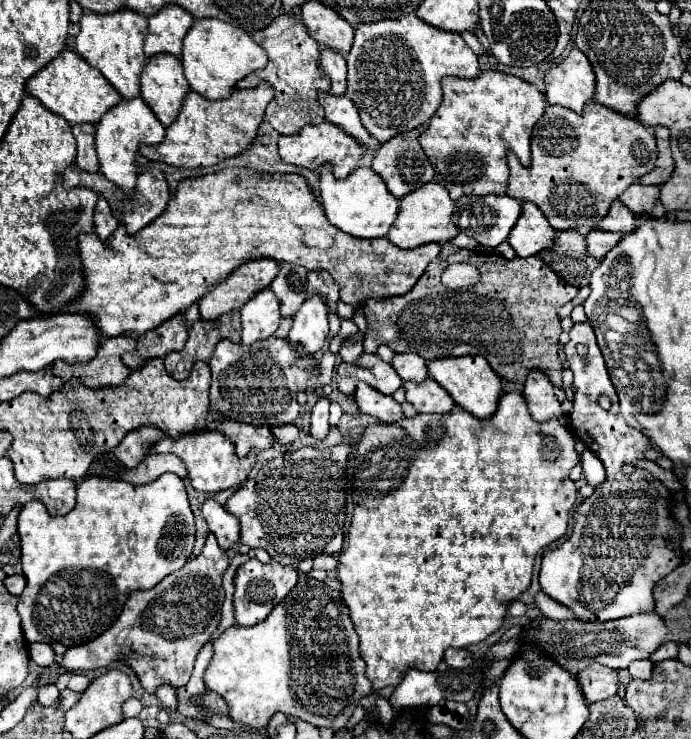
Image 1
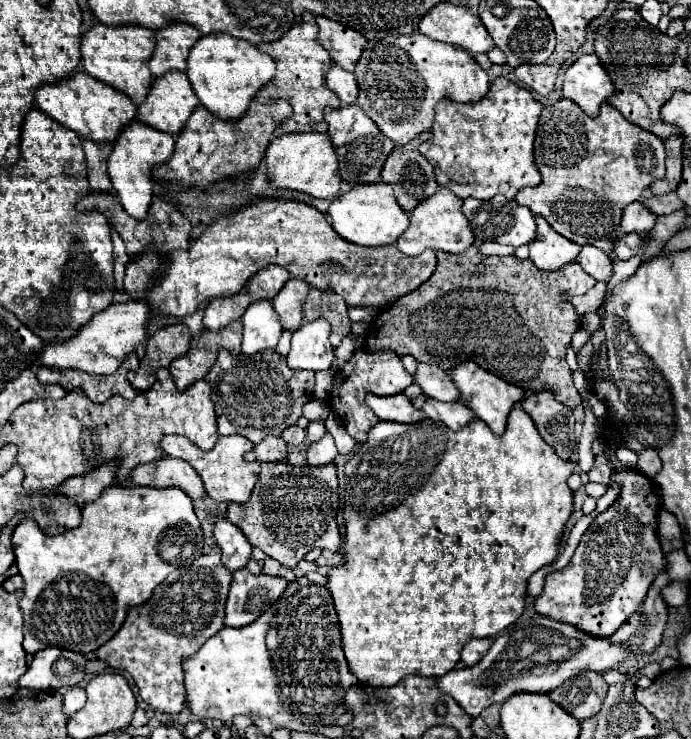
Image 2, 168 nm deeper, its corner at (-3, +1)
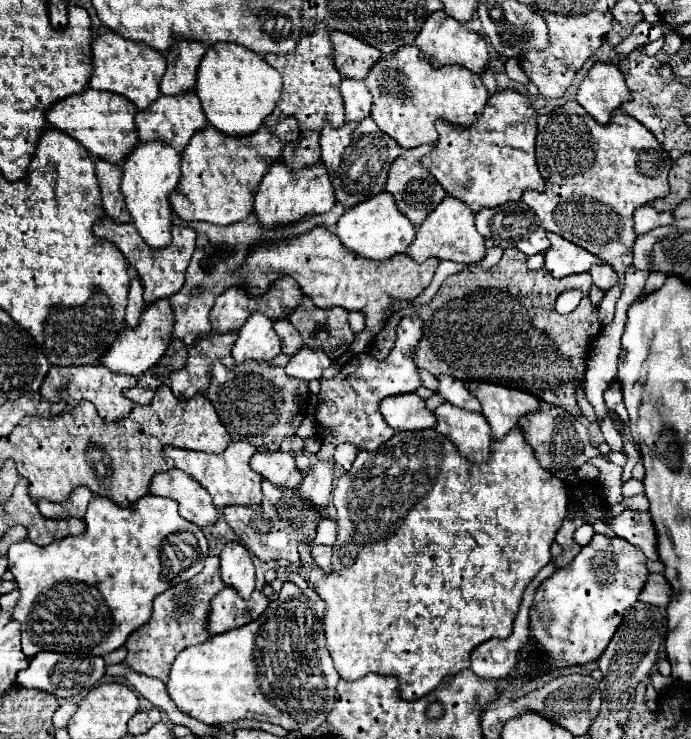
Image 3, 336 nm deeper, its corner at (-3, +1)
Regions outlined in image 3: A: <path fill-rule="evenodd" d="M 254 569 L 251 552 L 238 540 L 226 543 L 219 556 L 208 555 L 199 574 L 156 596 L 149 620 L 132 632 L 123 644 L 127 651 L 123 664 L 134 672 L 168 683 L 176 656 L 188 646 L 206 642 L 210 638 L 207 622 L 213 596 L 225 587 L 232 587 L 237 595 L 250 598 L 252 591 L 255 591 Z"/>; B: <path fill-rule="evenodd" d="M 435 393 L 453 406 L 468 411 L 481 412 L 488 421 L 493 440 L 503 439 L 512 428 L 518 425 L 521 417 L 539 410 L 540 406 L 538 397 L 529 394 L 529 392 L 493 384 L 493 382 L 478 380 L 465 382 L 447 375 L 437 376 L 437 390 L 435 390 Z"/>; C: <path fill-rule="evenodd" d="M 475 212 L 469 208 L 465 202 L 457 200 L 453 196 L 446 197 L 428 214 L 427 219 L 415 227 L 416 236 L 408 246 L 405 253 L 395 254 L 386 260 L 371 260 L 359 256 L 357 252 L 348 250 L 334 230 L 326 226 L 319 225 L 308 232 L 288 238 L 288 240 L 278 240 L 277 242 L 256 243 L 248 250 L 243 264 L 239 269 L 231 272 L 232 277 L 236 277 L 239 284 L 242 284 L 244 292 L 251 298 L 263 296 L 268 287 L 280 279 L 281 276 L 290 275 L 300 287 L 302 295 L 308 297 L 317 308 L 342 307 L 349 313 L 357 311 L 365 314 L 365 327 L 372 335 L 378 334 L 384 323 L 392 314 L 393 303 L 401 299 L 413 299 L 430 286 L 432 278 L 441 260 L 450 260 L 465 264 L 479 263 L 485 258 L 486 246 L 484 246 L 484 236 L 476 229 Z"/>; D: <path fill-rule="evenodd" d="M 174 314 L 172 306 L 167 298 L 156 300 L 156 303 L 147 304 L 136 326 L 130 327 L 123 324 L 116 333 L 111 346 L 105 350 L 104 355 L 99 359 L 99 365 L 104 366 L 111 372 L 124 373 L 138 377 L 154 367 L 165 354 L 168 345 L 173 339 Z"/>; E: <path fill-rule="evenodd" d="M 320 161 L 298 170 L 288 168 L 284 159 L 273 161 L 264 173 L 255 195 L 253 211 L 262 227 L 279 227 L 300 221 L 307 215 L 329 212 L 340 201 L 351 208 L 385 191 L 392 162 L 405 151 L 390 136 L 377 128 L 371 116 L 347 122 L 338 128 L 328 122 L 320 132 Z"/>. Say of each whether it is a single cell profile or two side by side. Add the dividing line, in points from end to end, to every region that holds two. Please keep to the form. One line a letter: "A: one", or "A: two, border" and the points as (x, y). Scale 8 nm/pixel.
A: two, border (219, 556), (220, 578), (226, 586)
B: two, border (466, 382), (466, 388), (479, 402), (481, 411)
C: two, border (404, 253), (407, 253), (417, 262), (422, 262), (432, 256), (439, 260)
D: one
E: two, border (320, 160), (329, 175), (334, 196), (337, 200)

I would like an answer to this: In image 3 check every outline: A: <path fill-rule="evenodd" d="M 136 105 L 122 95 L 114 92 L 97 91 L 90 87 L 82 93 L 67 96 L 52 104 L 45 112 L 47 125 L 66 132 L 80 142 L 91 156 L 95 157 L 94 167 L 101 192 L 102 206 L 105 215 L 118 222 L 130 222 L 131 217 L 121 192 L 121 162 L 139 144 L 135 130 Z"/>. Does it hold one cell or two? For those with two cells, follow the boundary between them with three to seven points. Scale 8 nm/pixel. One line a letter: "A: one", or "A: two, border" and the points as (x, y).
A: two, border (95, 157), (101, 157), (119, 166)

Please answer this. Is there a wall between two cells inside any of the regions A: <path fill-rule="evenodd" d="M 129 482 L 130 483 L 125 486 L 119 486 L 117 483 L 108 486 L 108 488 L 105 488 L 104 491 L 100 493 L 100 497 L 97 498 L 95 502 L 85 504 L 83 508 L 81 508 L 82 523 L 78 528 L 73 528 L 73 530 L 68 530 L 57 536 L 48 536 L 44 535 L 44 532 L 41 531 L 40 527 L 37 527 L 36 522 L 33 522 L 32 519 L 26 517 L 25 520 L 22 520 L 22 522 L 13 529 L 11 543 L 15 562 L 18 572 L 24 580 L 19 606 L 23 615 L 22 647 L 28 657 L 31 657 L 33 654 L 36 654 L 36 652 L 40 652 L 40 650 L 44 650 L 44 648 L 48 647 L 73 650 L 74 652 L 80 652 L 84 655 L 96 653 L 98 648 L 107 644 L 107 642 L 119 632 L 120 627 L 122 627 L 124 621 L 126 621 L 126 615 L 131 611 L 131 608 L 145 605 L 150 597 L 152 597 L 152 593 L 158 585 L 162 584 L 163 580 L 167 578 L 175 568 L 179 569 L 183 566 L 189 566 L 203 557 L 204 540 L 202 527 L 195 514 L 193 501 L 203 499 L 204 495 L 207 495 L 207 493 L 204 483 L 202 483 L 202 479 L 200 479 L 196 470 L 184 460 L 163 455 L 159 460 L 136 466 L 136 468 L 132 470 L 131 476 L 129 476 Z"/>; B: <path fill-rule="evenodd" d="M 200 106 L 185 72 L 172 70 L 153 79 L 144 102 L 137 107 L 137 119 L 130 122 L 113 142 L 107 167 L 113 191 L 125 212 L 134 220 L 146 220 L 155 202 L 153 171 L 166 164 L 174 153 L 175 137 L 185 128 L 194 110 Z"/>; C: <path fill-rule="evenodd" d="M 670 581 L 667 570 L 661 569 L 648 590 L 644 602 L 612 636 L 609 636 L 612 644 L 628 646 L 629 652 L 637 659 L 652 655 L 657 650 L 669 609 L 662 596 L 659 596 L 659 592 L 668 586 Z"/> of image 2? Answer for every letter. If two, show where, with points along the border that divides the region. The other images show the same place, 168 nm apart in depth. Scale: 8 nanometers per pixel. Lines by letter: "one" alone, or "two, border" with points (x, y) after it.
A: two, border (129, 483), (157, 488), (177, 487), (193, 500)
B: two, border (137, 118), (141, 123), (170, 133), (174, 137)
C: one

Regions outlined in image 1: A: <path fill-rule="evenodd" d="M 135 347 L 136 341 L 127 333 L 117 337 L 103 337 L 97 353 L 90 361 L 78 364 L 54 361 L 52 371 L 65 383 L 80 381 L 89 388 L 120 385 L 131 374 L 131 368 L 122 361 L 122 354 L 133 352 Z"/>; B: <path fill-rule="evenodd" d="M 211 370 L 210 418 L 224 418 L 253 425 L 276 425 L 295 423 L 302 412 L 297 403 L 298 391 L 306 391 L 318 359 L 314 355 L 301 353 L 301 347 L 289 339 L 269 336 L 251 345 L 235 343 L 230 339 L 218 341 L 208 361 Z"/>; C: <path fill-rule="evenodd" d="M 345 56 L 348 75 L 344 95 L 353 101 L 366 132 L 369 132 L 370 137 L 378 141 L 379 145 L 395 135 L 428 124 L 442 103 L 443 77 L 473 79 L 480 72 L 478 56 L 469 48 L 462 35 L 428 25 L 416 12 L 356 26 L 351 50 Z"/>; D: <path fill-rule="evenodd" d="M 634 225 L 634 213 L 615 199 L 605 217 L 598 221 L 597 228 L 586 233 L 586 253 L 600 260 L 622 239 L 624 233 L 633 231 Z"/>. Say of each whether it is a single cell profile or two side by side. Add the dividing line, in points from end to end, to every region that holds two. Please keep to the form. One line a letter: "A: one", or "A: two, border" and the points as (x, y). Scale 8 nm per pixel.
A: one
B: one
C: one
D: two, border (596, 228), (610, 231), (623, 233)

